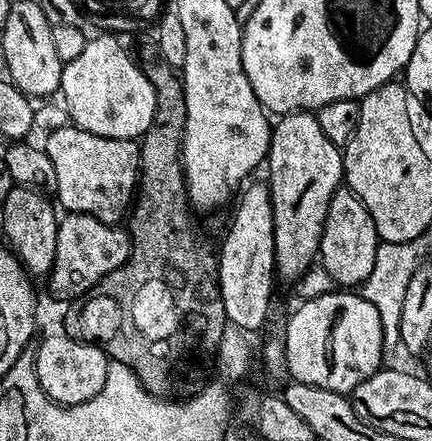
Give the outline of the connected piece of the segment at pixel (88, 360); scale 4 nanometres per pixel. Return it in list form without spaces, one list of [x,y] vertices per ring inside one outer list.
[[[48,333],[43,337],[45,339],[41,341],[40,348],[34,351],[34,358],[38,385],[42,393],[46,393],[46,397],[62,404],[63,407],[69,407],[82,401],[90,401],[90,397],[102,393],[110,360],[101,347],[95,343],[72,339],[66,333]]]

